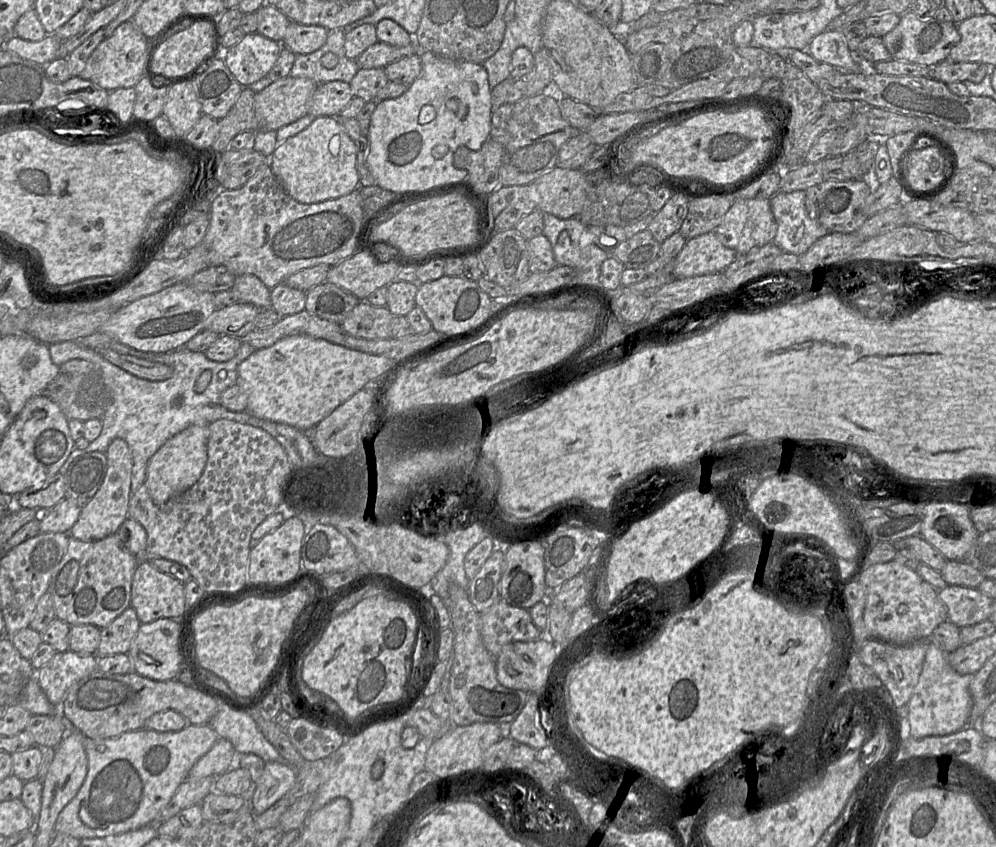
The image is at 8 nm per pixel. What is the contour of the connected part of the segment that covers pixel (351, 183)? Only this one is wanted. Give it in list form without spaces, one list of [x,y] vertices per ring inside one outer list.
[[[340,116],[315,117],[308,127],[277,144],[269,164],[284,191],[300,203],[338,198],[359,188],[356,146],[342,127]]]

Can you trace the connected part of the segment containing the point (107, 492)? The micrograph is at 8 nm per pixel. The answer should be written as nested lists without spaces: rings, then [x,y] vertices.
[[[115,438],[106,451],[107,470],[103,482],[81,509],[77,522],[69,531],[71,538],[80,541],[98,541],[116,533],[128,518],[129,502],[131,499],[132,453],[125,440]]]

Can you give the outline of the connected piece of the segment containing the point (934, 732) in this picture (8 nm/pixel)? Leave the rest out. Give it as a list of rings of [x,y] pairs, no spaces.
[[[928,641],[922,671],[913,694],[907,703],[908,706],[908,735],[912,738],[927,736],[943,736],[955,733],[970,722],[971,695],[969,685],[973,675],[960,674],[948,663],[948,655],[933,643]]]

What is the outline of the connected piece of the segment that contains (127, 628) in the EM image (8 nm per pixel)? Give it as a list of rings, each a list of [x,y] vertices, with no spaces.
[[[128,607],[110,625],[101,628],[97,656],[127,654],[141,622],[133,607]]]

